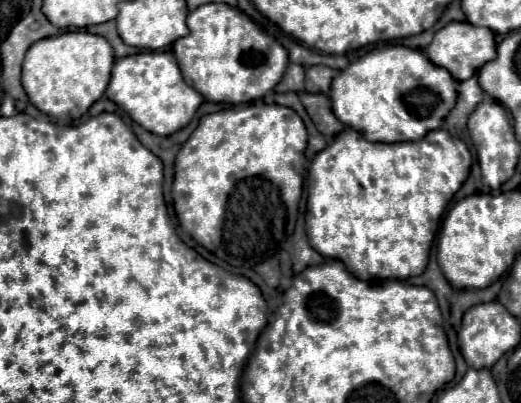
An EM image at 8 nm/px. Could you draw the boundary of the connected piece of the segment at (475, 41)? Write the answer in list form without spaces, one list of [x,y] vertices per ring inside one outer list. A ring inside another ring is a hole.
[[[463,21],[463,23],[449,23],[443,29],[439,29],[425,53],[433,61],[433,65],[447,69],[457,81],[465,81],[465,79],[473,77],[481,69],[481,65],[496,58],[496,47],[495,35],[491,29],[475,27],[467,21]]]

